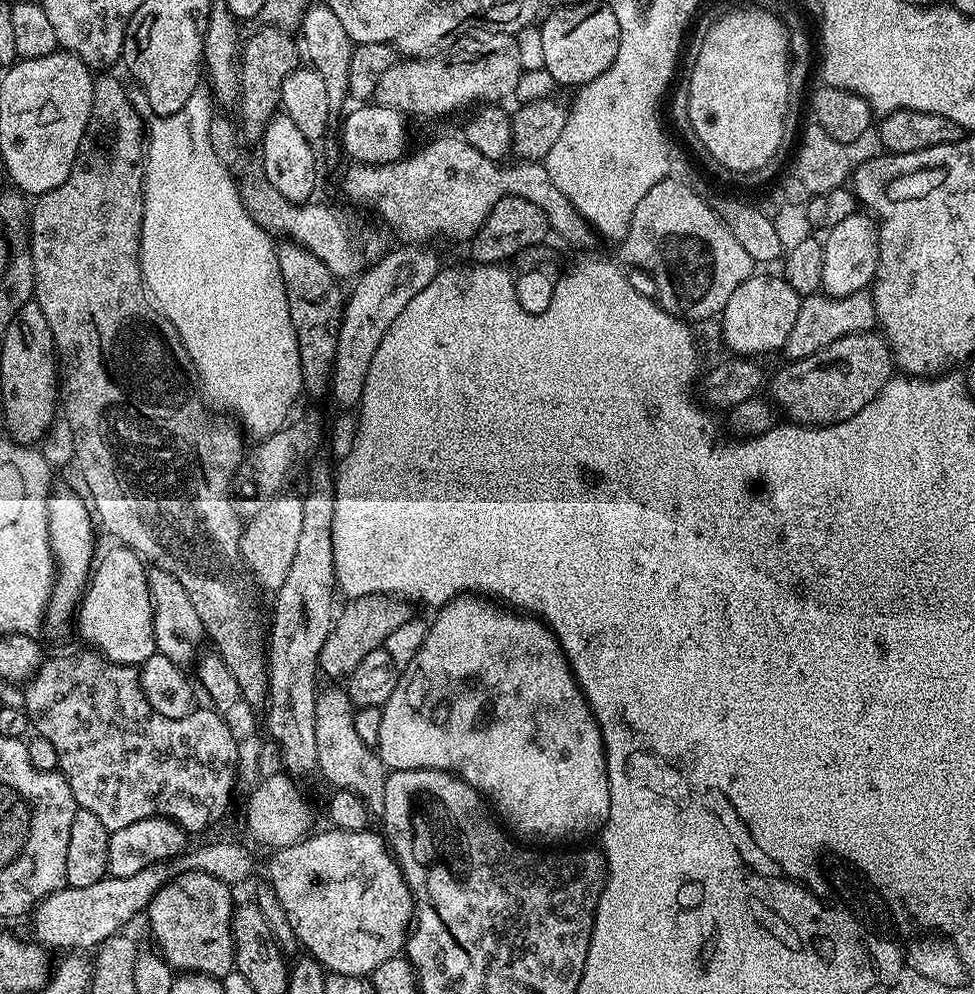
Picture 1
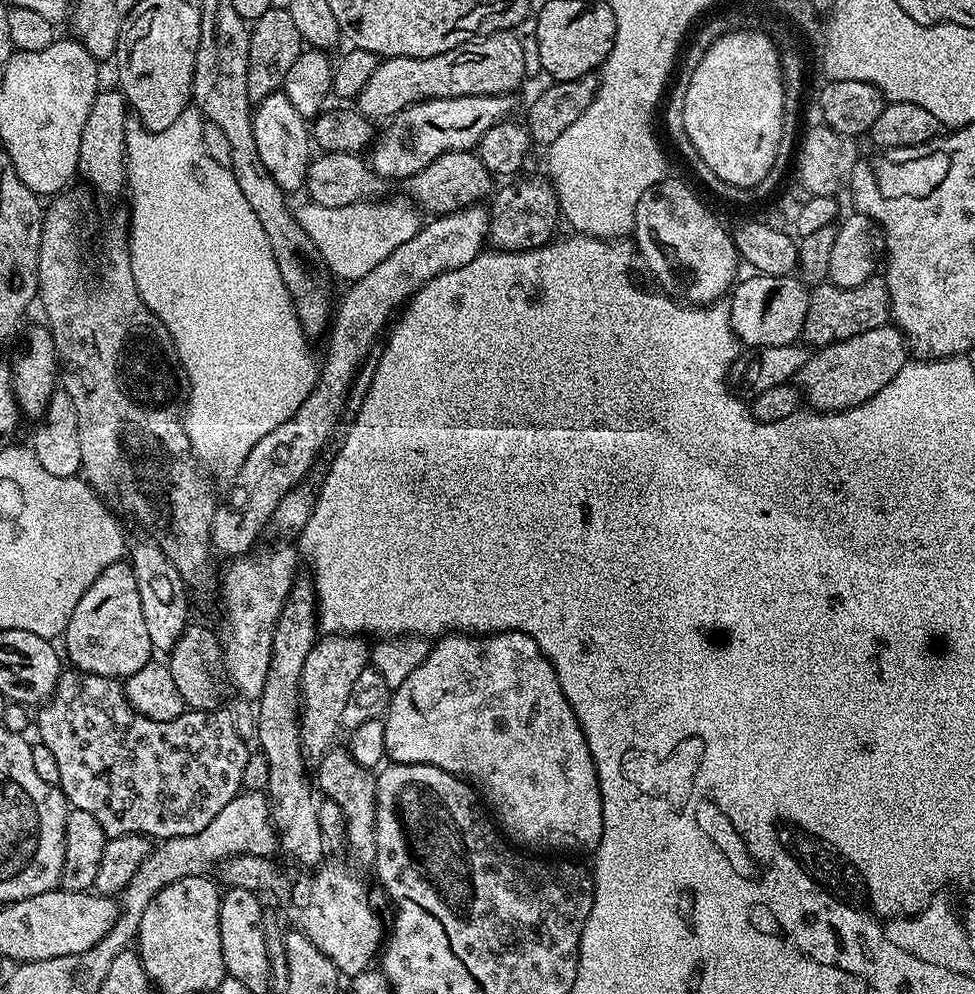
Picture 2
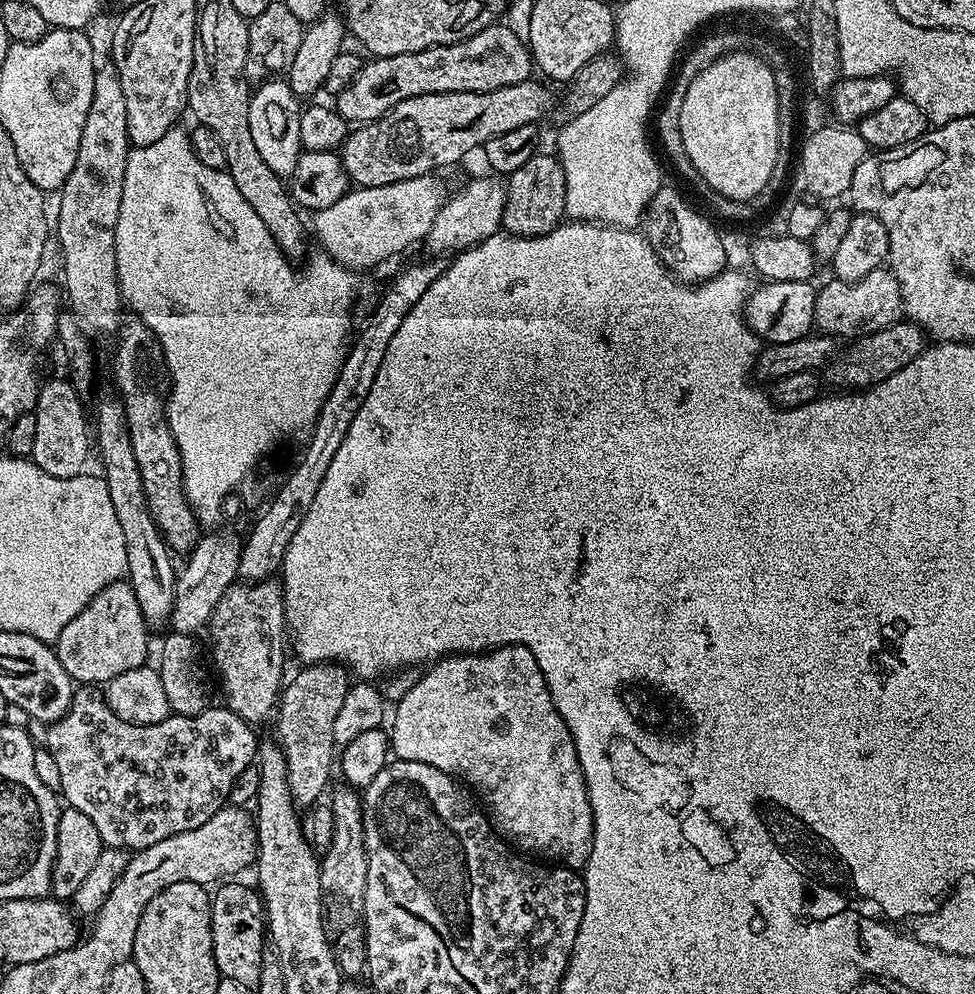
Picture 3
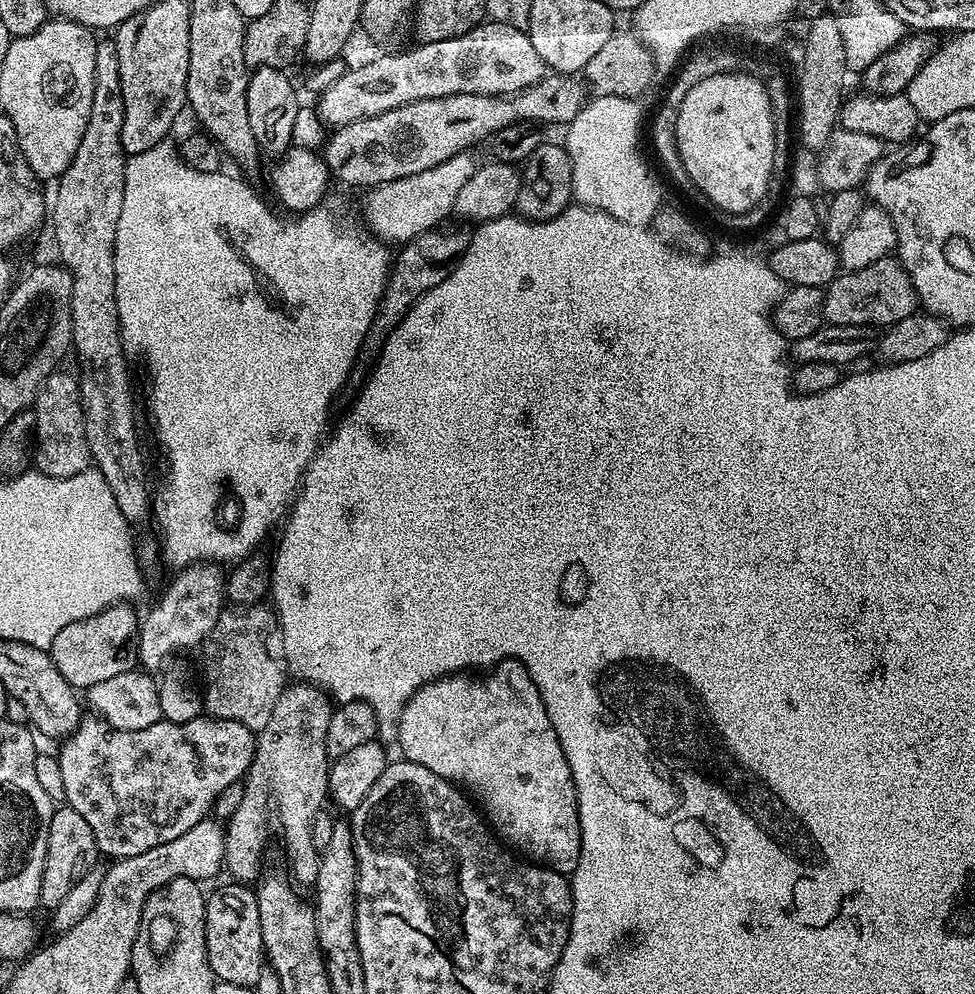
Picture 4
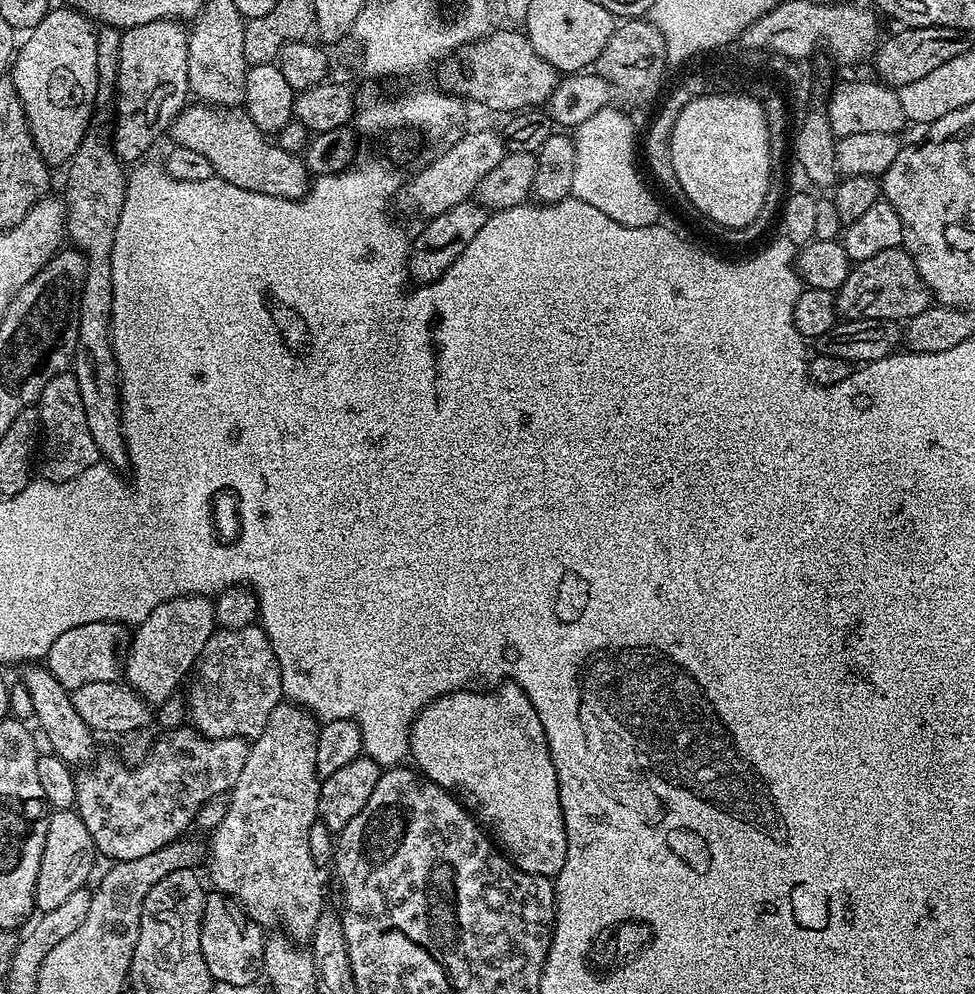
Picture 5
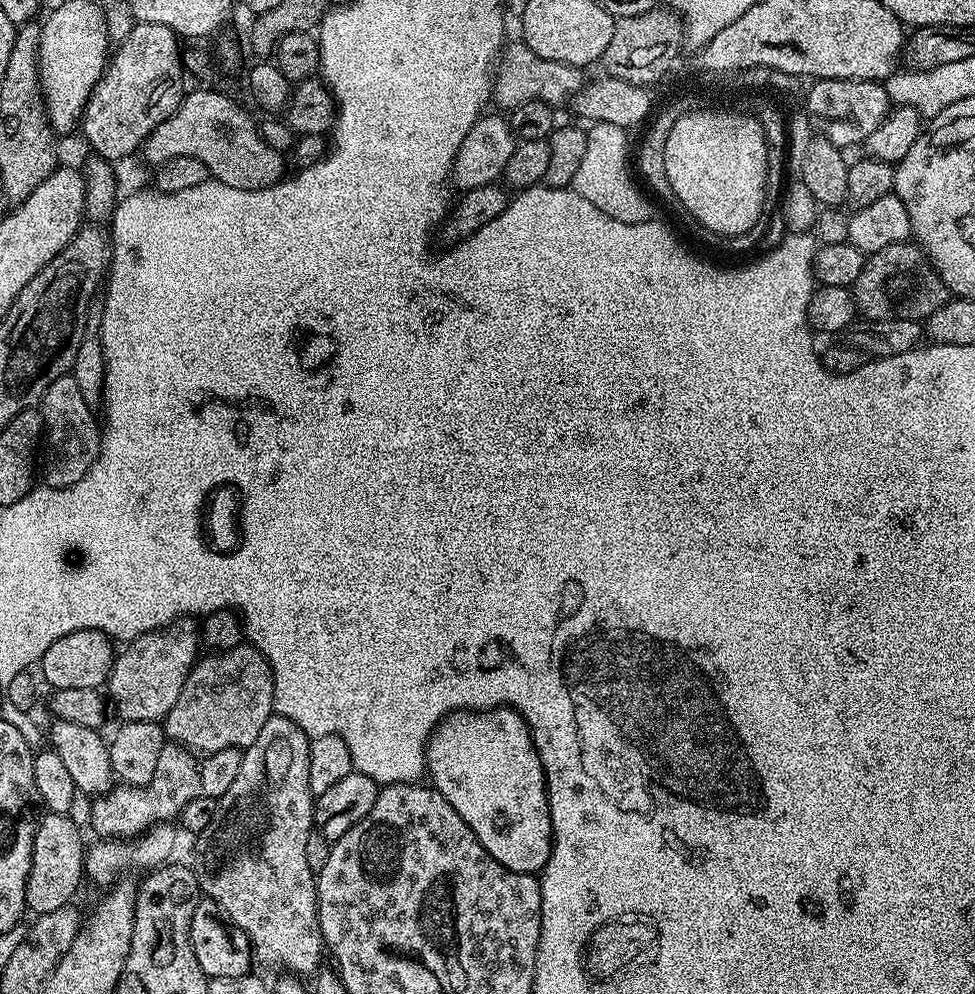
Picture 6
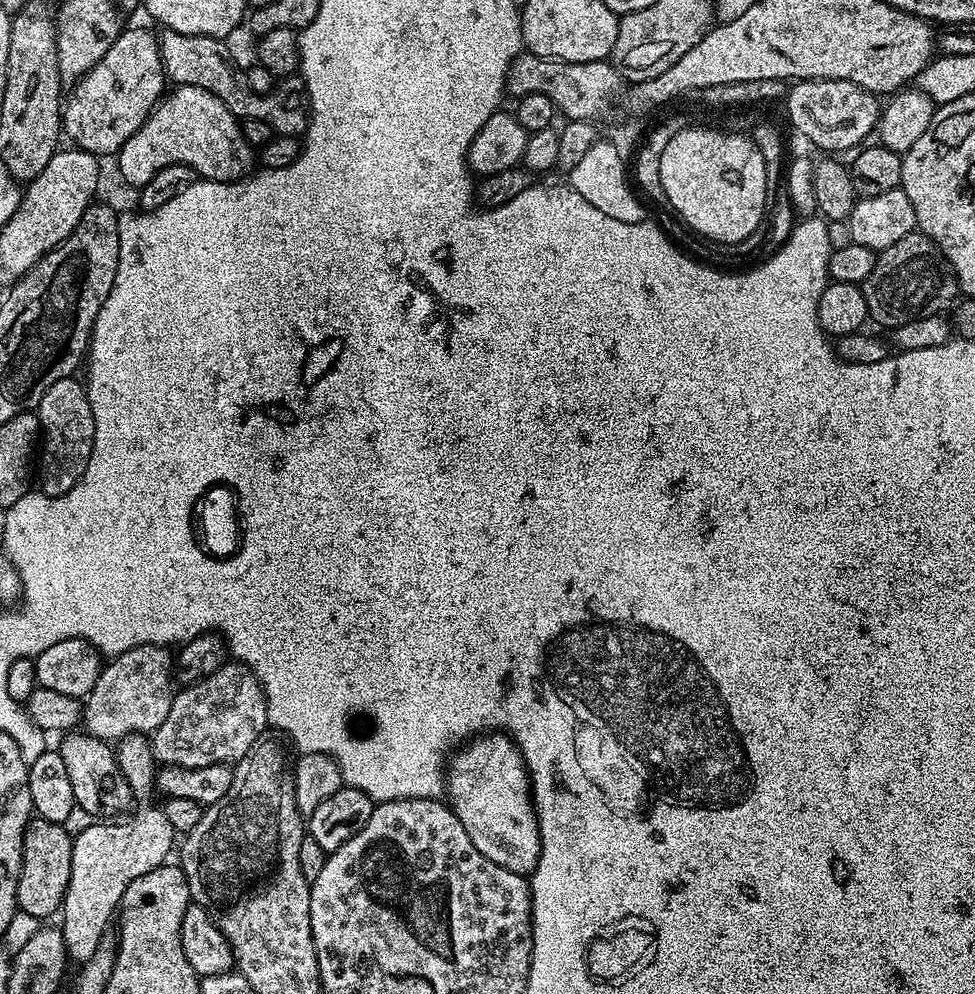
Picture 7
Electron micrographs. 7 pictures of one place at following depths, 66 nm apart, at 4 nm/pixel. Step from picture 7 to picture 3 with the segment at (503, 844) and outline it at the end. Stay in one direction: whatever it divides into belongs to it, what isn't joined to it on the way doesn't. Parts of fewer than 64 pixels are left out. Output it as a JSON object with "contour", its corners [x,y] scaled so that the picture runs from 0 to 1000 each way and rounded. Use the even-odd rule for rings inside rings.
{"contour":[[[520,648],[518,652],[506,652],[495,658],[457,660],[446,665],[439,674],[440,676],[432,684],[425,685],[415,694],[414,701],[406,708],[406,717],[403,720],[401,717],[400,753],[404,758],[405,764],[437,767],[437,771],[445,771],[449,775],[458,777],[465,783],[471,783],[481,794],[489,793],[496,800],[497,806],[495,805],[495,808],[497,810],[501,808],[505,812],[503,824],[506,834],[526,854],[532,855],[537,859],[549,859],[551,862],[561,863],[563,866],[581,873],[598,874],[599,868],[602,867],[603,860],[607,854],[607,836],[609,835],[603,792],[599,786],[599,776],[593,767],[593,759],[591,758],[585,734],[581,730],[576,718],[572,718],[572,714],[564,702],[564,694],[560,690],[560,682],[552,670],[548,658],[544,658],[544,654],[534,648]]]}

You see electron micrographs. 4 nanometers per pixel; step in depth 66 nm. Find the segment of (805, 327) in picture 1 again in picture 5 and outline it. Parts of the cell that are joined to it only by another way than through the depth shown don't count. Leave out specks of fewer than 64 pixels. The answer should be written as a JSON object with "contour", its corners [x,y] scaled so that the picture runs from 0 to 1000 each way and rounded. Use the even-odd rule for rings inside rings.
{"contour":[[[926,248],[905,252],[905,256],[896,256],[896,260],[875,265],[874,274],[855,297],[858,315],[866,322],[930,324],[949,314],[958,302],[946,276],[942,276],[942,268],[937,268],[935,257]]]}

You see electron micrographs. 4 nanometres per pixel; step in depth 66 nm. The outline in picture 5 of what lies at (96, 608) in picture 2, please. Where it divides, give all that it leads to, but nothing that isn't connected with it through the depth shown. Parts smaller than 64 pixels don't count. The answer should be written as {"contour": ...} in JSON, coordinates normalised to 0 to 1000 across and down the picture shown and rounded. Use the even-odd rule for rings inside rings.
{"contour":[[[112,624],[88,626],[88,630],[76,630],[76,634],[68,634],[68,638],[55,645],[47,661],[47,671],[58,686],[71,694],[88,690],[88,686],[113,686],[127,675],[132,647],[133,636],[126,628]]]}

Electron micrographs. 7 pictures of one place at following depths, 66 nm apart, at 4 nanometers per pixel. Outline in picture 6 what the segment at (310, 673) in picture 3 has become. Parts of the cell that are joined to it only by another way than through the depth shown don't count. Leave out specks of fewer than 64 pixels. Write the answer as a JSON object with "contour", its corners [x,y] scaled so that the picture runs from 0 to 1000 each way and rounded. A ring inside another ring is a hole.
{"contour":[[[281,718],[269,730],[269,738],[261,742],[261,746],[252,754],[249,754],[244,771],[244,783],[236,787],[236,795],[232,795],[222,805],[222,817],[218,825],[204,840],[200,842],[201,847],[201,869],[199,876],[203,882],[203,891],[206,898],[212,904],[217,905],[226,919],[239,934],[246,934],[254,942],[258,949],[258,961],[262,969],[271,974],[291,974],[292,979],[303,980],[308,984],[316,984],[329,973],[328,958],[332,954],[332,946],[328,942],[328,929],[326,928],[326,907],[324,906],[324,883],[325,878],[318,875],[314,868],[314,843],[322,835],[322,802],[318,795],[318,755],[320,749],[318,741],[304,729],[297,726],[297,722]]]}

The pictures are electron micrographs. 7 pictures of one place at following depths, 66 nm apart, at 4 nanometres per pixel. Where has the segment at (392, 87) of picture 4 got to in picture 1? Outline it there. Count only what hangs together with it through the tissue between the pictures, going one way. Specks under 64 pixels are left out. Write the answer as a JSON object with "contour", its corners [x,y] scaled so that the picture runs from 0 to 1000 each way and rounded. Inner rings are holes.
{"contour":[[[520,32],[481,34],[454,56],[442,56],[436,60],[414,58],[402,64],[400,70],[386,79],[384,101],[419,118],[459,117],[479,105],[517,103],[532,87],[533,77],[535,71],[528,35]]]}

